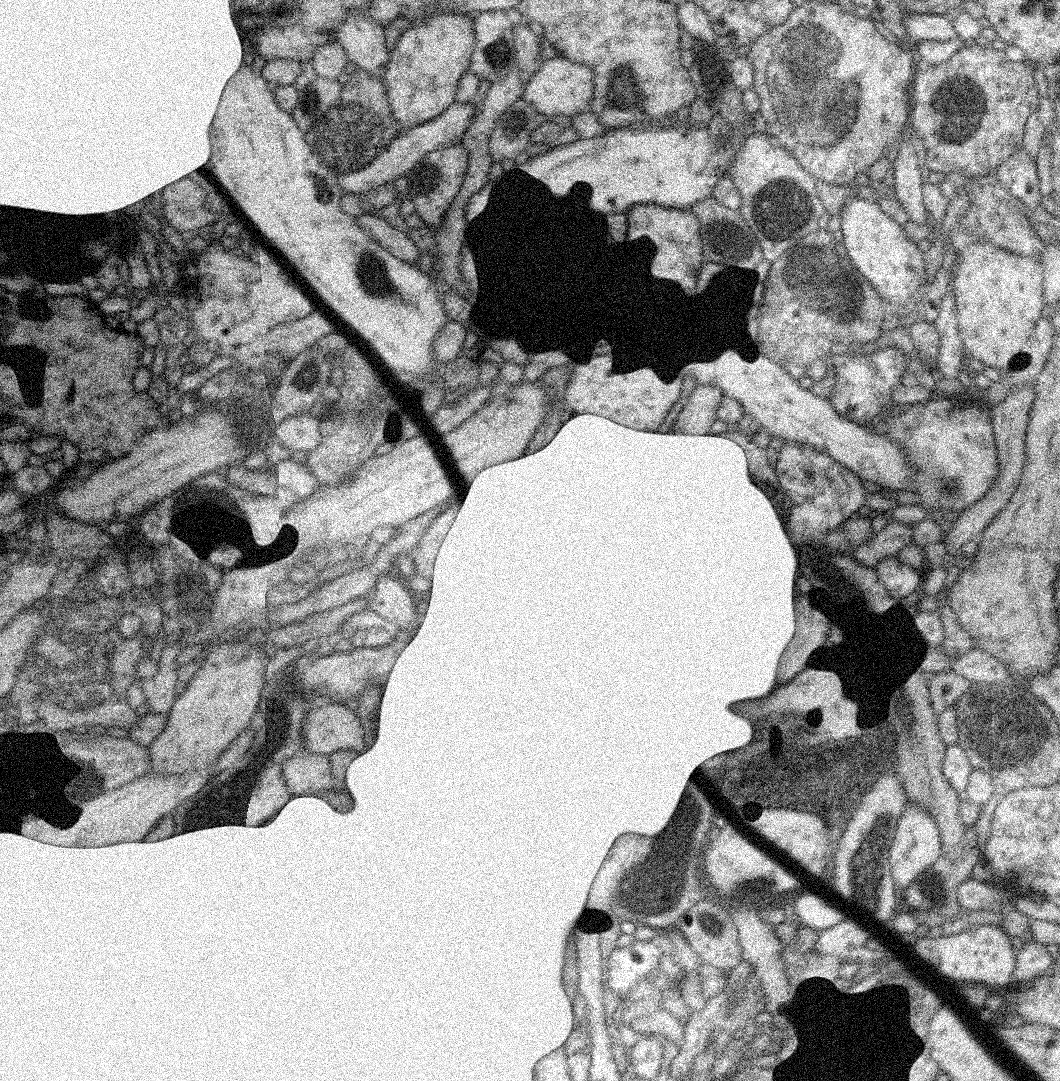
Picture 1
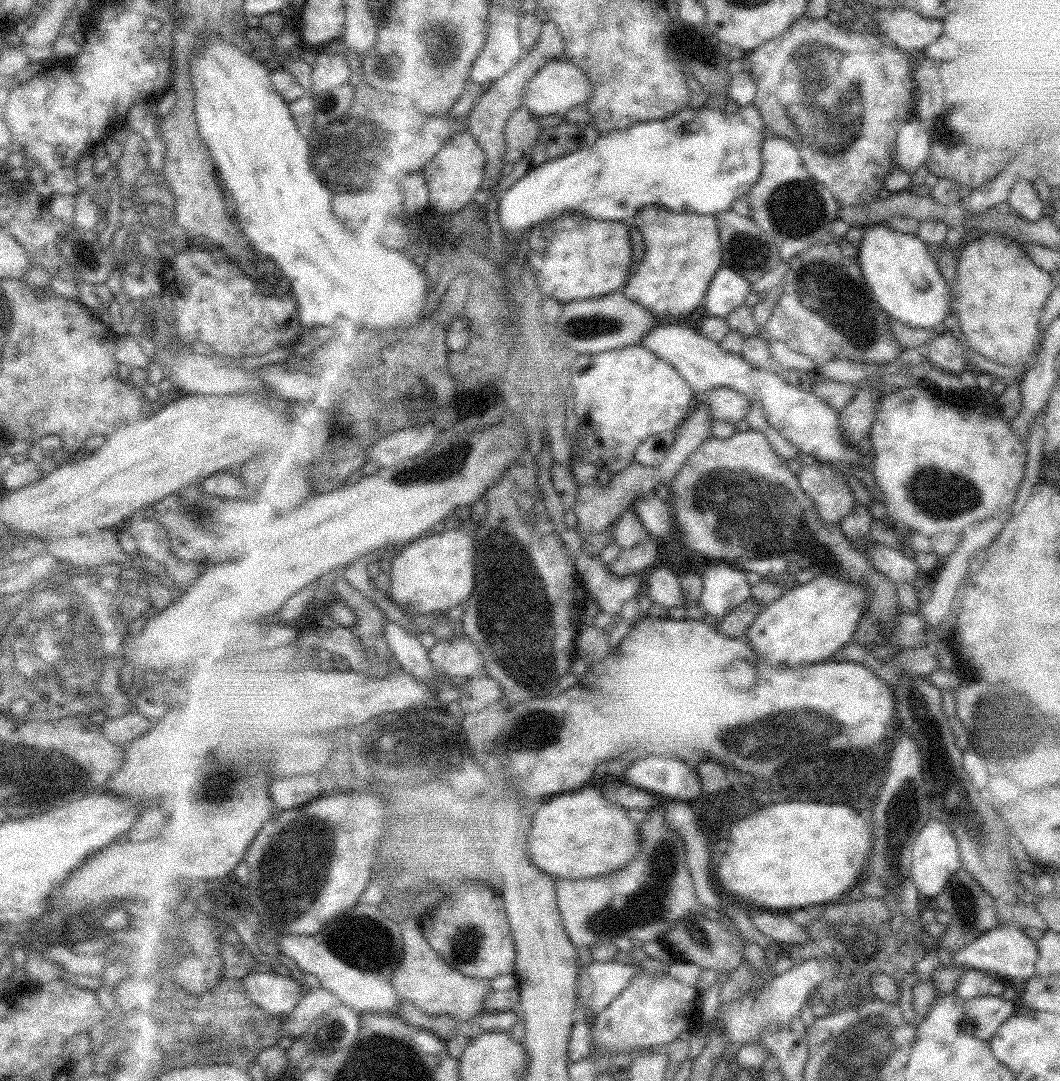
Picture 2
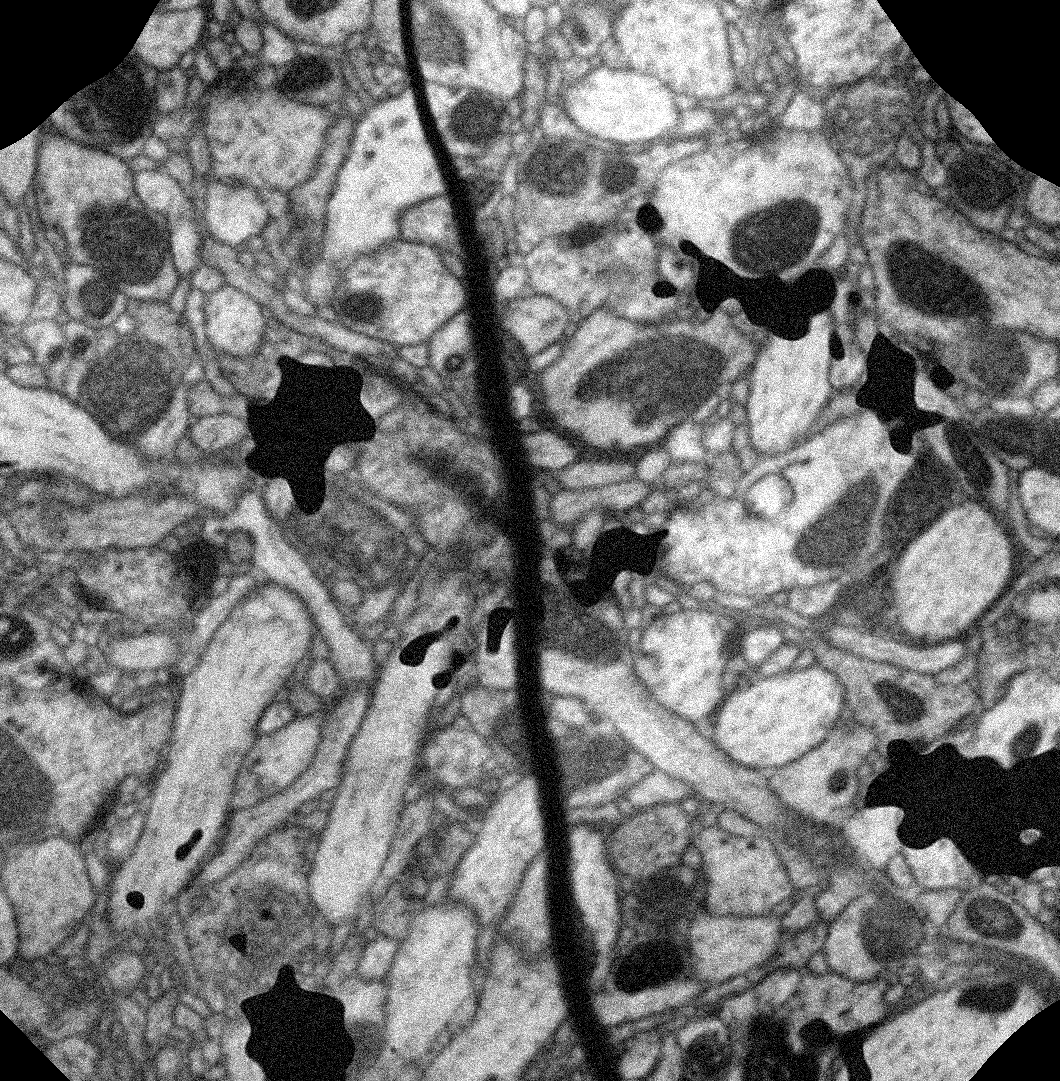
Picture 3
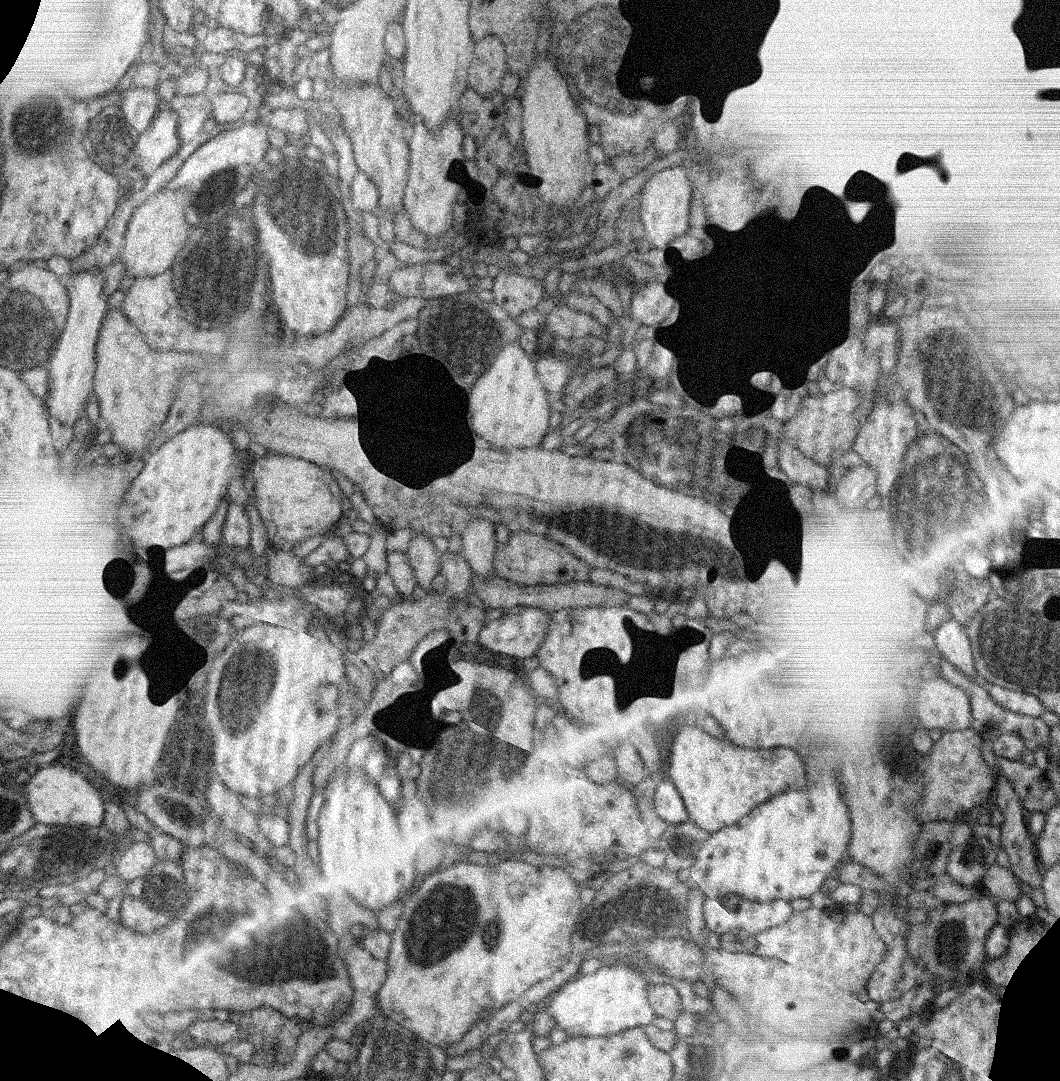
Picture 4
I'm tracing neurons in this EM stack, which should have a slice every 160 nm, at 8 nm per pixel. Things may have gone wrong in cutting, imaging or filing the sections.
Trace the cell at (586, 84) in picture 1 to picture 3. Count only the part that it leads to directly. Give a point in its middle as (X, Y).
(235, 215)

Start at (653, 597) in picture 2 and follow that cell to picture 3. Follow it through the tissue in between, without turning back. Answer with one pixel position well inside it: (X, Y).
(571, 505)

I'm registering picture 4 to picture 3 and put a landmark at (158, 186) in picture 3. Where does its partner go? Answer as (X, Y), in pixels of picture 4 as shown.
(1008, 703)

